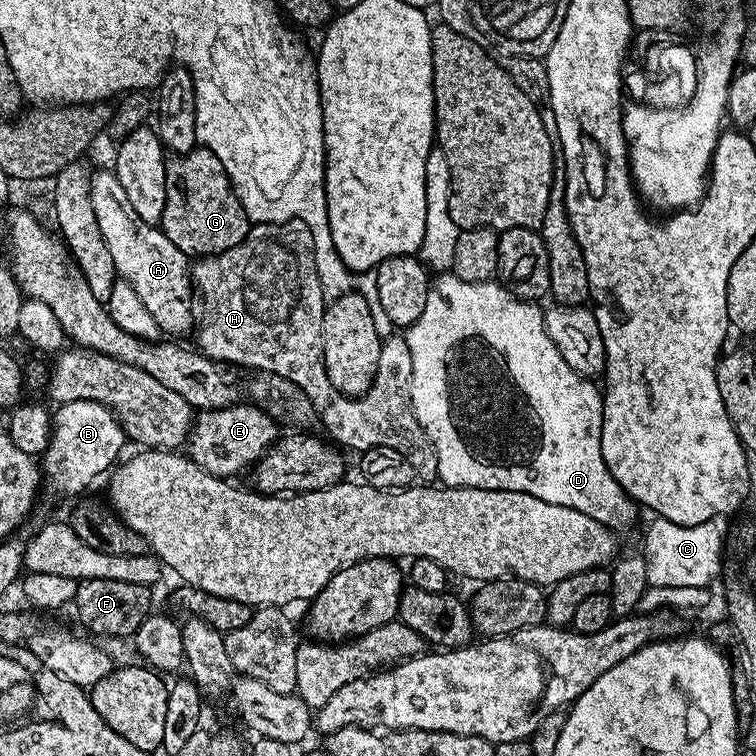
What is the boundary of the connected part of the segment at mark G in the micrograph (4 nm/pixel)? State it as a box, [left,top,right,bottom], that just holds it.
[159,147,250,258]

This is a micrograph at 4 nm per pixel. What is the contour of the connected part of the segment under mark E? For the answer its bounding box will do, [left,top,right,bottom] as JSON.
[186,402,278,478]

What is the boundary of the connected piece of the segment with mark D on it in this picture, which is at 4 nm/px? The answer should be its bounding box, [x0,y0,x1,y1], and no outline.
[406,274,638,530]

